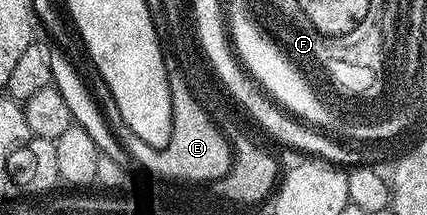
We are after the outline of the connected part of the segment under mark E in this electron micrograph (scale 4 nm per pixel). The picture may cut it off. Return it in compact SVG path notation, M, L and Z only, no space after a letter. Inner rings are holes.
M176 68L167 75L171 93L171 139L158 151L154 167L163 174L182 175L188 178L213 178L231 168L232 151L228 135L219 131L208 109L198 102L191 91L188 75Z

